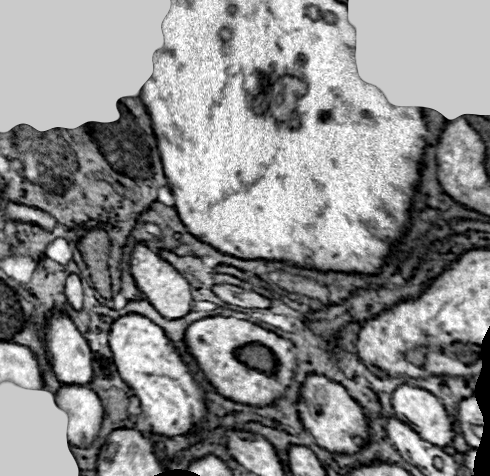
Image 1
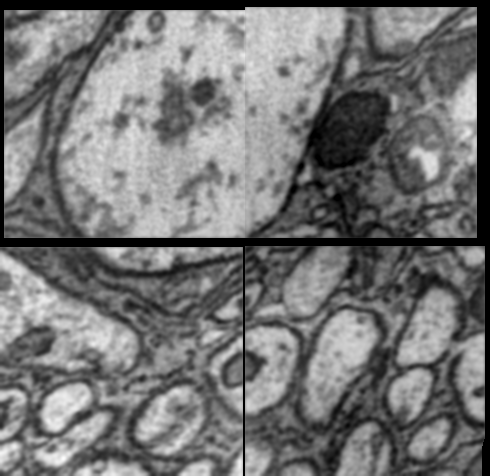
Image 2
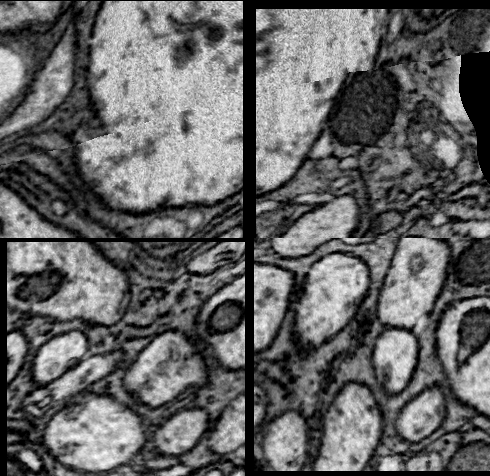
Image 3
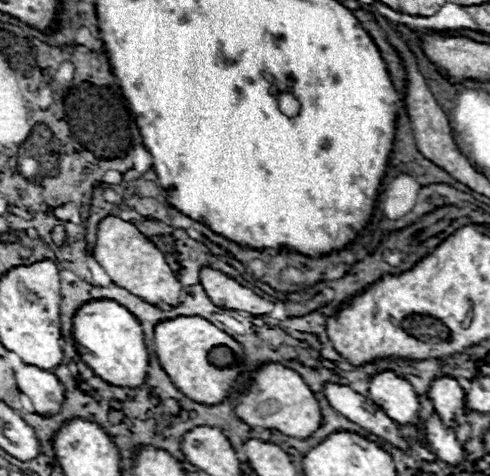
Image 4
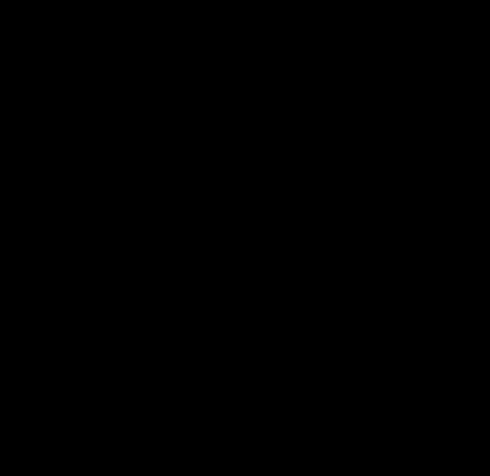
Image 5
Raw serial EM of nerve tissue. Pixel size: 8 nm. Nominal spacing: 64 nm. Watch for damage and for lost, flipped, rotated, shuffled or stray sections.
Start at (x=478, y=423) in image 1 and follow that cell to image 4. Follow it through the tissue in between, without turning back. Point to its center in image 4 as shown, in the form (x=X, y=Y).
(x=450, y=399)

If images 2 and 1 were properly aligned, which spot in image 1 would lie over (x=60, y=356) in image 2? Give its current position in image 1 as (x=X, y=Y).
(x=423, y=356)

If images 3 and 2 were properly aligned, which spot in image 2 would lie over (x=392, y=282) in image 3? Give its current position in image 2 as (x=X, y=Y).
(x=417, y=326)

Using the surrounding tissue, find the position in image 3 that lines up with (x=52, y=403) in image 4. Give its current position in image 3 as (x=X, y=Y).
(x=392, y=369)

